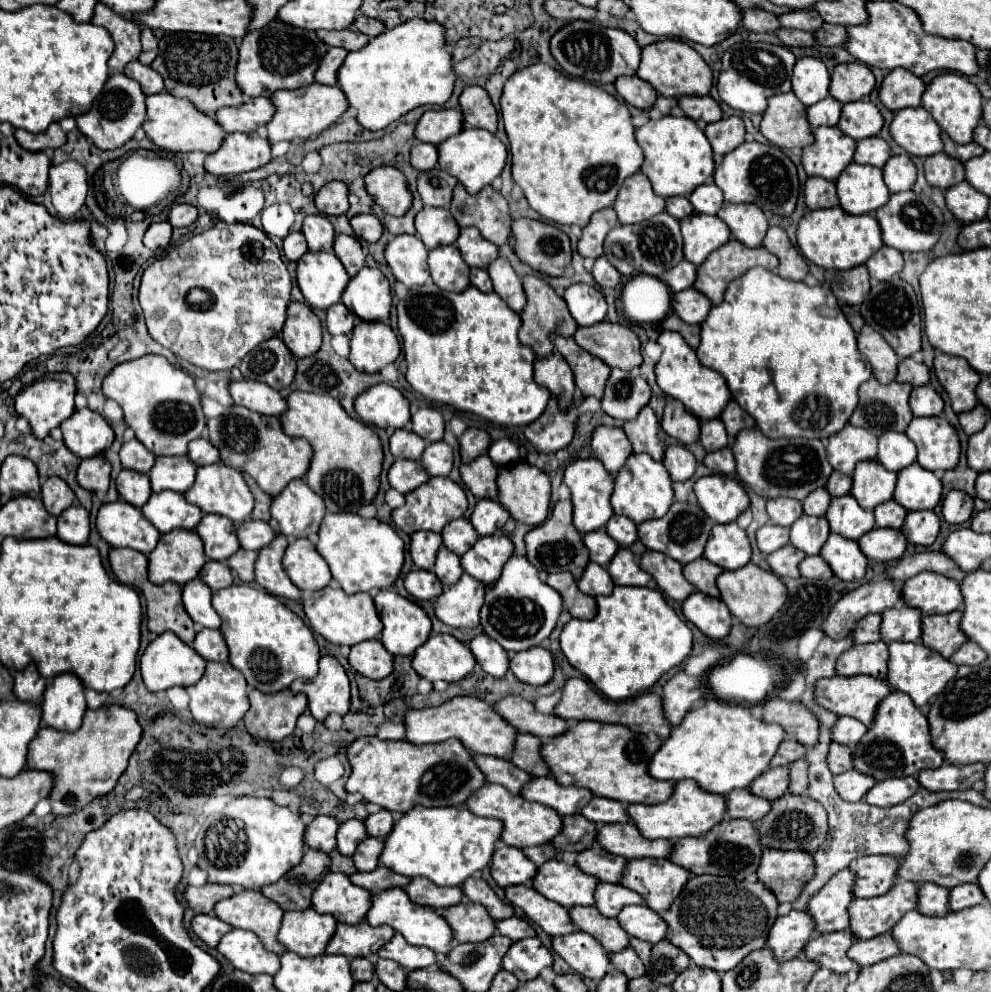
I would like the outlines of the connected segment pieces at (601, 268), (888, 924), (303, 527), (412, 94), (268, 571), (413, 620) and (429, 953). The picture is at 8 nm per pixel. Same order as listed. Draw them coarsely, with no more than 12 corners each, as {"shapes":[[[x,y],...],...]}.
{"shapes":[[[604,257],[592,277],[600,287],[616,287],[620,273]],[[896,881],[880,897],[852,899],[850,931],[870,939],[916,909],[918,885]],[[304,479],[290,481],[270,505],[280,533],[318,533],[324,499]],[[418,17],[348,55],[338,83],[358,123],[444,105],[446,29]],[[284,535],[258,551],[254,575],[268,593],[302,599],[286,577]],[[382,589],[374,605],[388,653],[412,655],[430,637],[414,601]],[[396,933],[378,955],[406,971],[436,963],[428,947],[412,947]]]}

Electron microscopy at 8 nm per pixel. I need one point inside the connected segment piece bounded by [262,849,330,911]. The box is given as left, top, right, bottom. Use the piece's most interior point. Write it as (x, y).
(293, 892)

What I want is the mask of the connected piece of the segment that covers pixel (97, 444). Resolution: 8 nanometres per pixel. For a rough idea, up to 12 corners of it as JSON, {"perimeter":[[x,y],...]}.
{"perimeter":[[90,409],[60,425],[64,445],[80,459],[114,441],[106,419]]}

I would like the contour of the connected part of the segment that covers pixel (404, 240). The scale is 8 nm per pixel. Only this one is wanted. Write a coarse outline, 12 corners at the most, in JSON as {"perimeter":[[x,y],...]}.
{"perimeter":[[414,235],[386,245],[386,263],[408,289],[428,281],[428,249]]}

